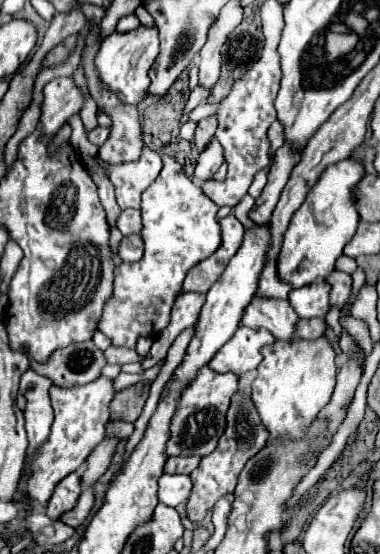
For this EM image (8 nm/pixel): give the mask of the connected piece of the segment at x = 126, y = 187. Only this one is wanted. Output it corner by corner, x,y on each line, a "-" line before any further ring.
144,147
144,153
134,163
112,165
98,157
98,167
102,167
104,175
114,183
116,201
120,209
140,209
140,195
154,183
158,173
162,171
162,159
158,153

